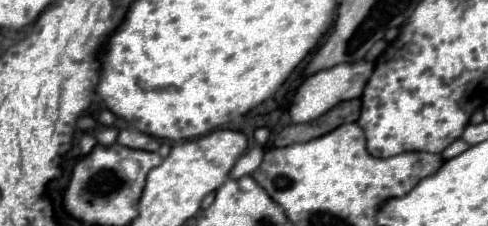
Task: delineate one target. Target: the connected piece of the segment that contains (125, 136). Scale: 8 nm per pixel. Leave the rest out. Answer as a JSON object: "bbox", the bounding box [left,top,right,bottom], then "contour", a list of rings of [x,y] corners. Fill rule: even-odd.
{"bbox":[117,130,159,152],"contour":[[[121,130],[117,136],[117,144],[133,148],[133,150],[149,150],[157,152],[159,150],[159,140],[153,136],[145,136],[143,132],[137,130]]]}

